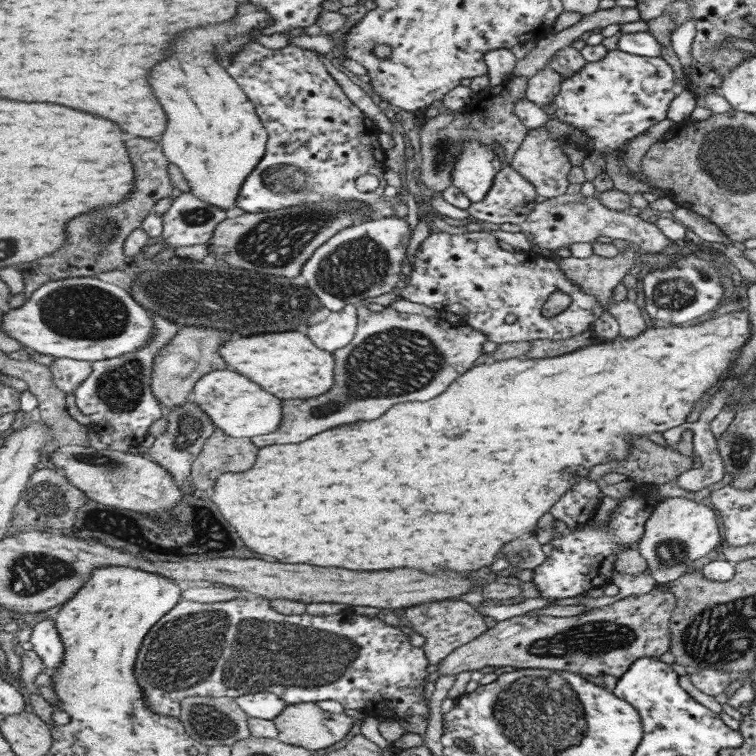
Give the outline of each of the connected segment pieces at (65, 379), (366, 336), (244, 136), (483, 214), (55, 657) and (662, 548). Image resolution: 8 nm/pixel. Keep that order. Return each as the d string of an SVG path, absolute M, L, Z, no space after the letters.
M53 358L52 373L56 385L66 393L73 394L93 372L93 362L72 358Z
M363 305L358 310L355 338L348 346L334 352L337 366L335 382L329 392L315 397L315 400L299 398L289 399L287 404L283 402L283 426L279 426L274 433L253 437L252 441L259 448L271 444L299 444L315 434L331 430L333 426L343 426L359 420L377 420L395 404L427 402L431 398L437 398L457 378L474 367L473 362L483 356L483 344L487 341L489 336L485 331L464 323L451 324L437 316L397 312L395 308L388 306L380 312L371 312Z
M245 9L238 16L227 26L187 30L175 42L173 54L155 66L155 74L151 74L151 86L155 86L155 94L159 94L159 102L163 102L167 118L171 118L167 134L162 134L164 153L181 170L197 198L230 215L240 213L238 198L242 186L266 156L270 140L253 102L215 58L215 48L235 36L273 26L274 18L269 17L269 12L252 9Z
M510 165L504 166L494 178L494 185L483 199L483 202L475 202L467 210L471 217L479 221L486 221L495 225L511 223L525 227L529 214L539 204L539 193L534 184L529 182L522 174L519 174Z
M45 618L32 630L30 643L34 651L44 660L50 674L62 665L64 644L56 627L56 621Z
M682 497L662 499L646 520L645 532L636 542L637 552L644 557L646 570L657 583L671 584L685 573L691 560L706 556L719 542L717 514L701 503Z

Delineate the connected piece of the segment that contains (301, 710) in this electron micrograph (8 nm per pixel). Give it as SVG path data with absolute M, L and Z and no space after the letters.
M303 702L299 705L288 705L287 709L283 710L283 714L275 718L274 722L279 730L279 740L289 745L317 751L341 742L351 732L351 728L355 724L355 718L351 718L347 714L326 712L315 702Z

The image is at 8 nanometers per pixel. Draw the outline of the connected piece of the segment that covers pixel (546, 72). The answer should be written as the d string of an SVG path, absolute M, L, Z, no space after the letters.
M545 66L528 82L526 98L537 104L555 103L558 92L561 92L564 78L550 67Z

